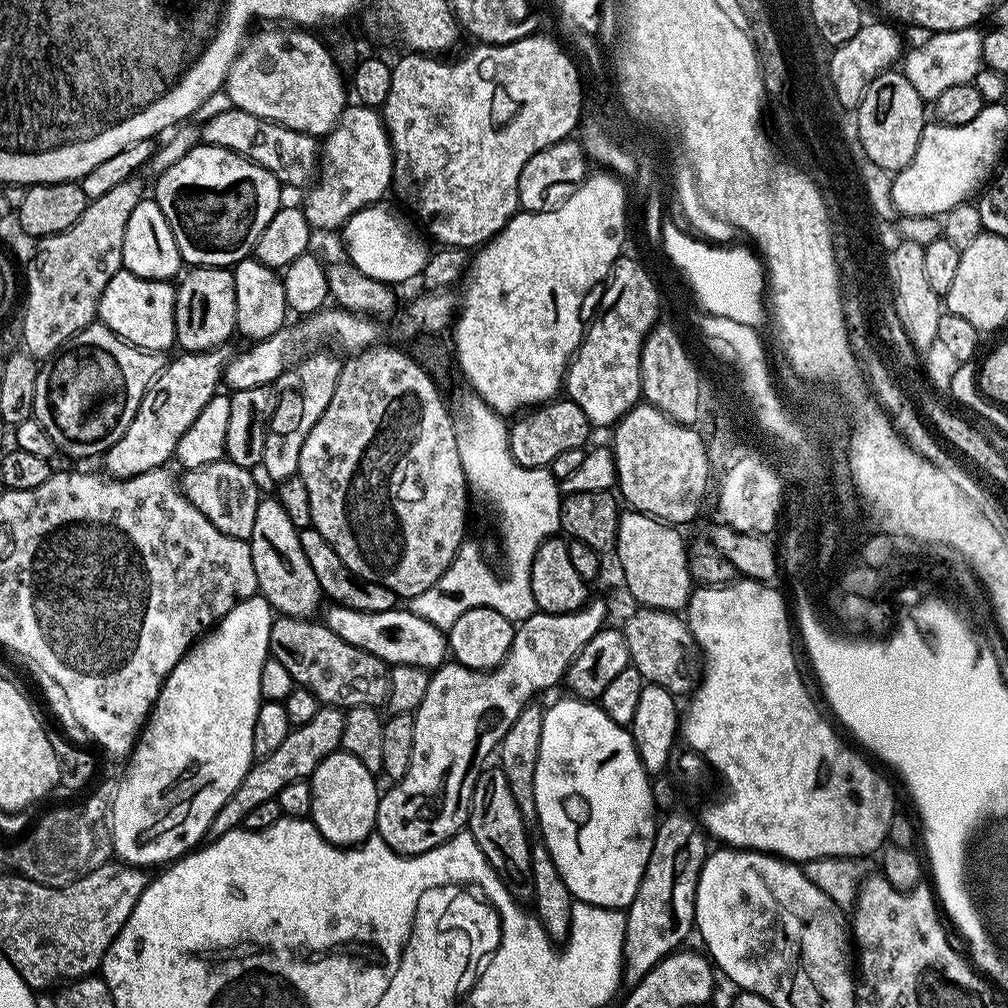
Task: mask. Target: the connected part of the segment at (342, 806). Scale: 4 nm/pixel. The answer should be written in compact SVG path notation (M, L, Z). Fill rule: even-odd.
M343 750L330 753L322 758L320 765L310 777L312 786L311 822L326 838L326 842L337 844L339 848L359 846L373 835L376 827L376 811L381 789L376 789L377 777L354 754Z

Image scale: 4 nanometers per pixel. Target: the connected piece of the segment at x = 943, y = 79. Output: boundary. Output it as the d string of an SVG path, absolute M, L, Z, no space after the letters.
M979 27L956 31L931 33L922 44L905 53L904 60L912 65L904 73L910 78L920 97L926 102L935 102L947 87L969 84L975 81L983 67L984 37Z

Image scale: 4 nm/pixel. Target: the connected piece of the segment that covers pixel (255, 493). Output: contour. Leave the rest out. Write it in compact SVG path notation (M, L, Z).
M225 458L218 462L210 462L210 466L189 468L183 475L184 497L194 506L198 506L198 510L202 510L202 514L206 514L206 518L210 518L210 522L214 522L214 526L222 530L222 534L230 534L239 540L252 537L254 518L258 514L258 502L262 498L262 492L252 477L255 475L249 469Z

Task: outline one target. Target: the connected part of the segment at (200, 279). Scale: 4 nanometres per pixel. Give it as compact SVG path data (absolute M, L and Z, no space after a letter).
M196 266L186 272L179 277L176 284L174 306L176 344L185 352L208 352L211 348L227 345L229 343L227 340L236 332L233 269Z

